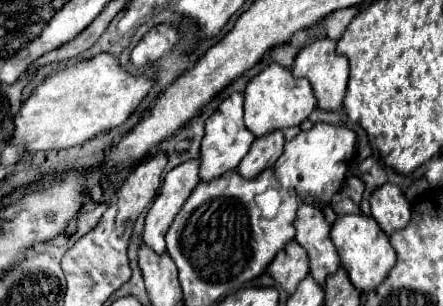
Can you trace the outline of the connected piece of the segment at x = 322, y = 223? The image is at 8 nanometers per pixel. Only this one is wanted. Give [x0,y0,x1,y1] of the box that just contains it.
[295,204,339,286]

